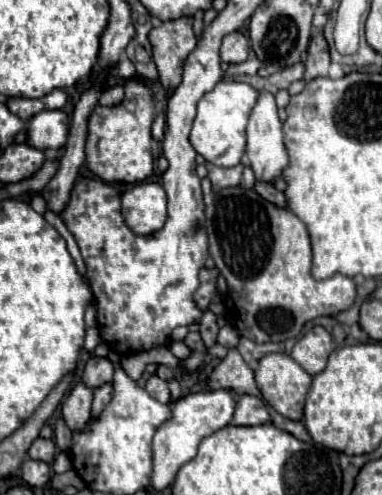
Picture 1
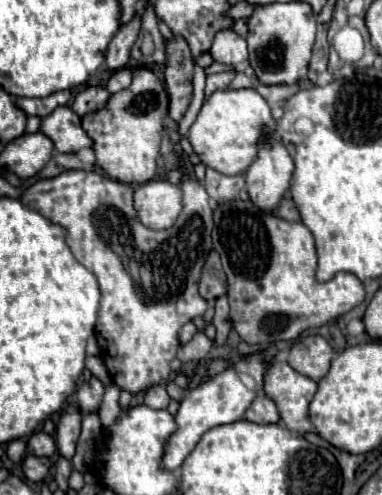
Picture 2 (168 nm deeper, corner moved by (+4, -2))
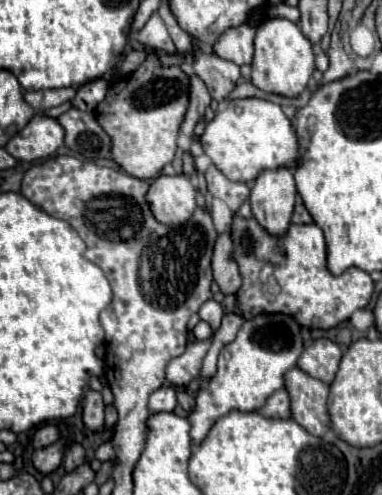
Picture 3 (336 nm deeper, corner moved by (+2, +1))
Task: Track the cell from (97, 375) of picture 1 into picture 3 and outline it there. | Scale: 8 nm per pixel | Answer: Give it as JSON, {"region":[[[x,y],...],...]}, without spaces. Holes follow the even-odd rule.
{"region":[[[88,391],[84,397],[84,425],[90,431],[104,431],[104,403],[98,391]]]}

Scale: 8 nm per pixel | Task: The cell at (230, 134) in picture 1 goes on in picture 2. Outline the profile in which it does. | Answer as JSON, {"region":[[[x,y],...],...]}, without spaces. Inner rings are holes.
{"region":[[[216,90],[204,100],[196,122],[190,126],[188,140],[194,152],[200,156],[202,164],[206,164],[208,168],[230,176],[242,174],[254,162],[256,152],[262,146],[262,126],[270,122],[270,108],[256,90]]]}

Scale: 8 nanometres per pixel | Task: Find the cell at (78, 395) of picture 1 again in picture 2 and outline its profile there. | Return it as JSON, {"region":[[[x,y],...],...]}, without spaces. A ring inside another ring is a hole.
{"region":[[[76,404],[68,406],[64,414],[60,416],[60,422],[56,426],[56,442],[58,442],[58,452],[72,460],[76,452],[76,442],[80,436],[80,422],[82,422],[82,412]]]}

